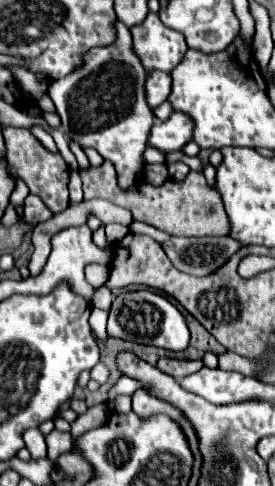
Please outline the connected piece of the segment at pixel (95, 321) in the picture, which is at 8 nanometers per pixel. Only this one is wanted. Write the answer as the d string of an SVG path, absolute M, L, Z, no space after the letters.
M92 308L89 317L89 324L92 328L92 332L100 338L100 340L106 340L107 338L107 325L108 312L98 308Z

